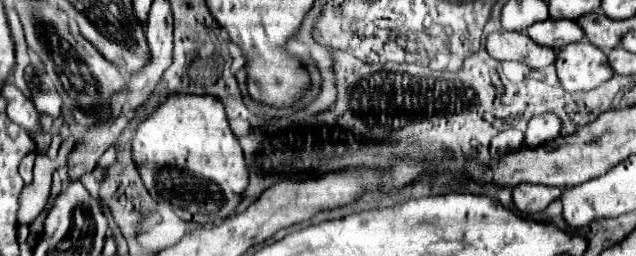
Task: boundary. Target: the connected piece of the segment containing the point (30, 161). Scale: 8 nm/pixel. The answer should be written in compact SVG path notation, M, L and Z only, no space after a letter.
M31 152L21 160L21 166L19 166L19 174L27 184L33 180L33 164L35 164L35 154Z

